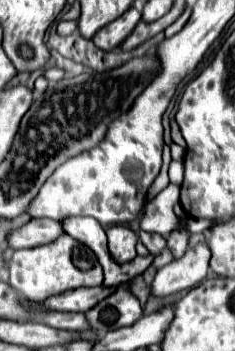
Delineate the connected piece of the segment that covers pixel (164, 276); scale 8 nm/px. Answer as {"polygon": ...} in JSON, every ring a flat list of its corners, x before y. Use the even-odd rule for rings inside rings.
{"polygon":[[205,242,197,244,195,248,189,248,185,256,169,262,157,272,153,284,149,286,151,296,157,296,157,298,171,296,201,284,209,272,209,258,211,258,211,252,205,246]]}

